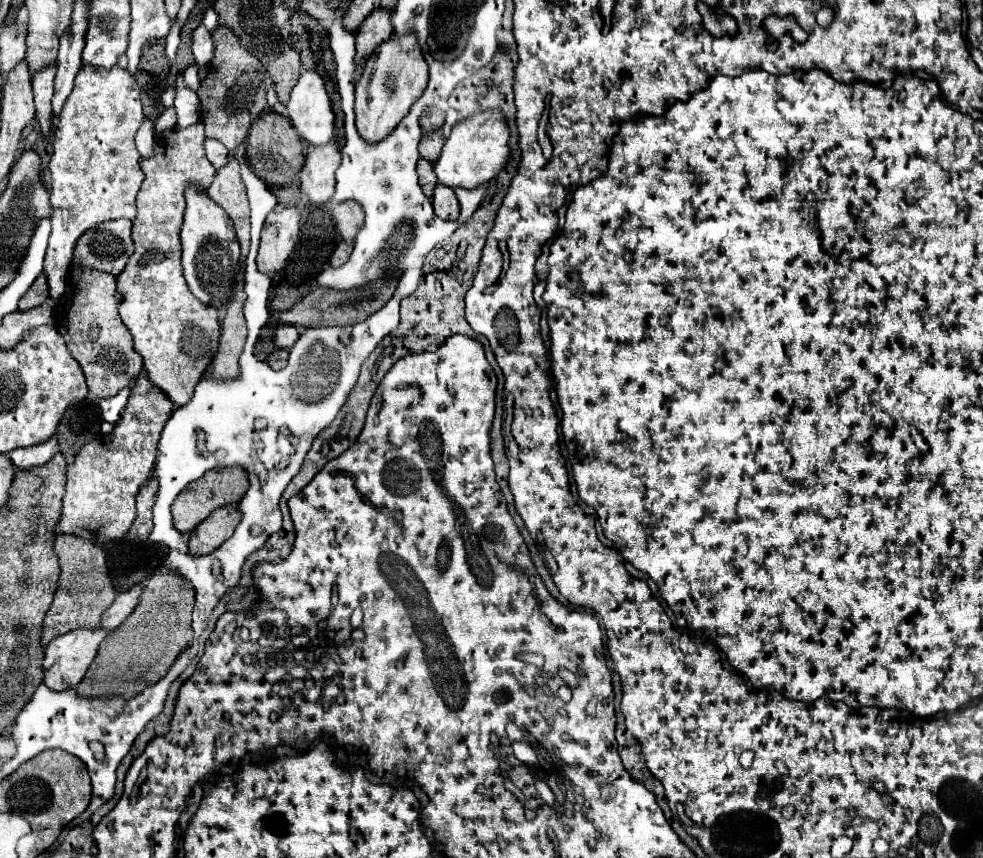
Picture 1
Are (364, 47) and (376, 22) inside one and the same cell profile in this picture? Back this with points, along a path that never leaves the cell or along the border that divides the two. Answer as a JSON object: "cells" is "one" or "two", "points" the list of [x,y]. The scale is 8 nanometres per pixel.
{"cells":"one","points":[[377,37]]}

